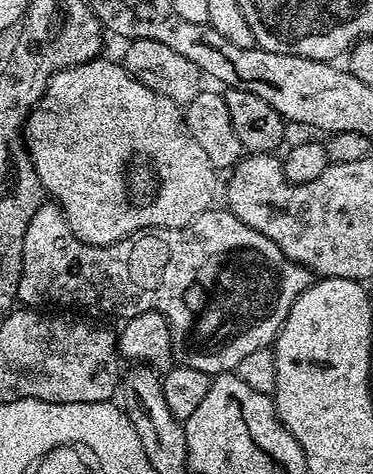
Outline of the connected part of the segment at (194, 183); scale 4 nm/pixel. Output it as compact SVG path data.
M105 60L88 61L55 74L45 94L29 113L23 130L25 146L29 149L29 158L35 167L35 173L39 175L41 186L45 189L46 194L60 205L73 234L83 244L98 247L116 245L118 241L125 240L132 233L140 233L147 228L181 228L184 225L189 225L204 209L208 209L214 204L213 196L216 193L218 196L219 193L219 185L217 189L218 170L213 168L211 159L207 159L203 147L199 147L199 143L195 143L195 139L185 122L182 106L155 91L151 91L151 87L139 83L139 79L135 79L125 70L124 64L117 62L116 65L113 61Z

